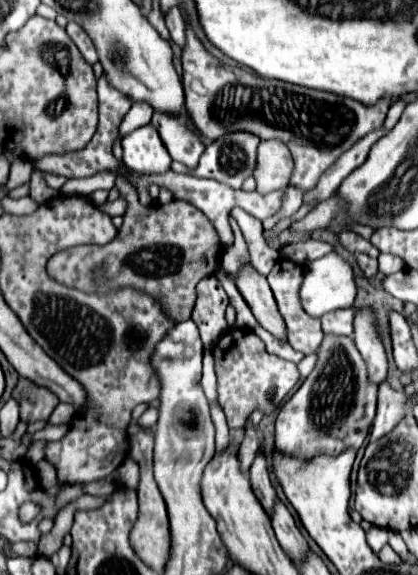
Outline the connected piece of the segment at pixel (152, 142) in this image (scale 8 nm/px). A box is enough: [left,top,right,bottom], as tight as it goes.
[123,125,171,173]

